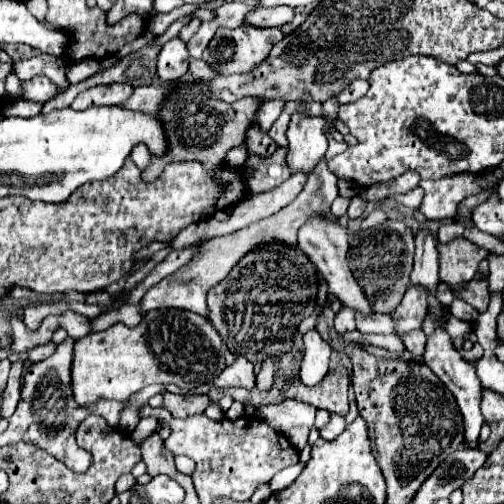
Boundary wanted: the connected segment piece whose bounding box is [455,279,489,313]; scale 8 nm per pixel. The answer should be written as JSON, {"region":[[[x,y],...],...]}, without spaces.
{"region":[[[473,279],[465,289],[461,289],[461,293],[455,293],[459,299],[467,301],[469,305],[473,305],[479,313],[483,313],[489,305],[489,291],[487,291],[487,281],[479,281]]]}

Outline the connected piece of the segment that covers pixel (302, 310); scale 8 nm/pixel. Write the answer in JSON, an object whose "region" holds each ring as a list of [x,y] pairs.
{"region":[[[271,245],[269,249],[249,253],[241,259],[241,263],[237,263],[237,267],[233,267],[229,277],[221,285],[217,285],[213,293],[209,293],[209,321],[233,355],[243,355],[251,363],[263,363],[267,357],[281,359],[293,349],[293,339],[299,333],[299,323],[307,319],[315,309],[315,275],[317,271],[313,263],[299,249],[281,249],[281,245]]]}

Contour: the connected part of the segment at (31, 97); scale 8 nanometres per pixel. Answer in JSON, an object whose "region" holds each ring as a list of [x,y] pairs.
{"region":[[[37,75],[29,81],[21,81],[21,99],[25,101],[37,101],[37,103],[45,103],[51,97],[59,95],[63,89],[59,85],[55,85],[49,77],[45,75]]]}

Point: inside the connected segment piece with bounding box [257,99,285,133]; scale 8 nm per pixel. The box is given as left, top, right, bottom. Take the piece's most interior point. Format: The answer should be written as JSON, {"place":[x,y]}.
{"place":[271,110]}

